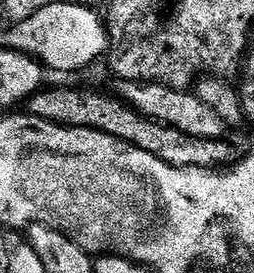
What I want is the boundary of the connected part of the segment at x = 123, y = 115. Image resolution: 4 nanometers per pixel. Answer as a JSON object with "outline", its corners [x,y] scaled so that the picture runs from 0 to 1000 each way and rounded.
{"outline":[[[157,326],[102,366],[102,418],[224,451],[236,465],[343,465],[354,480],[437,495],[539,546],[571,546],[571,560],[602,560],[602,575],[634,575],[650,604],[878,619],[913,593],[909,538],[890,524],[890,505],[760,502],[705,465],[622,447],[535,403],[528,388],[496,392],[476,366],[449,363],[437,348],[402,348],[390,333],[185,330]]]}

